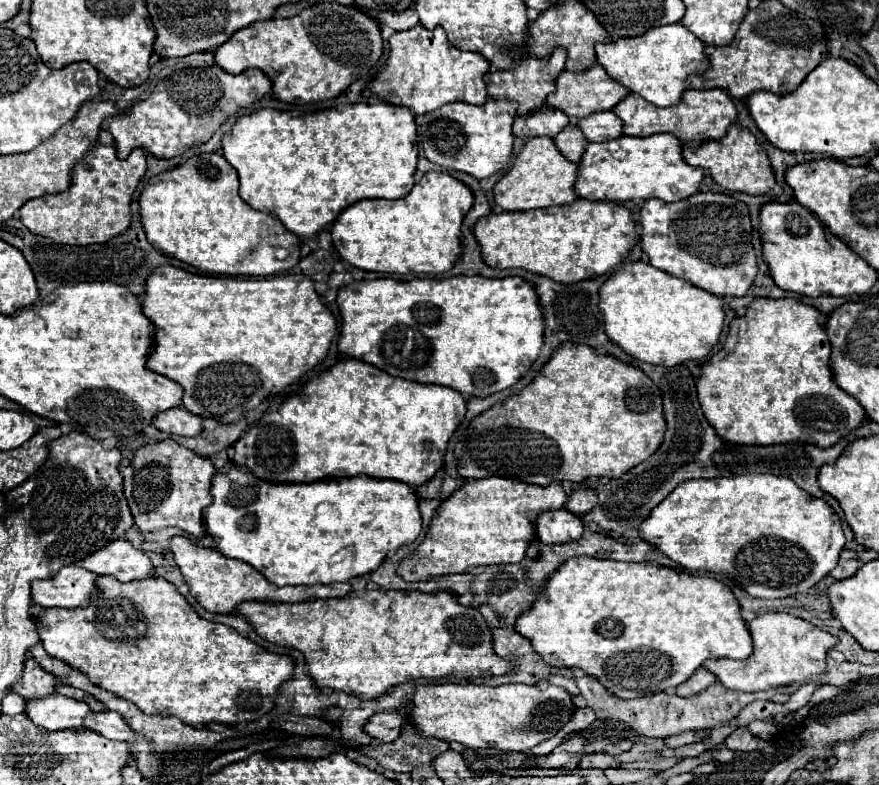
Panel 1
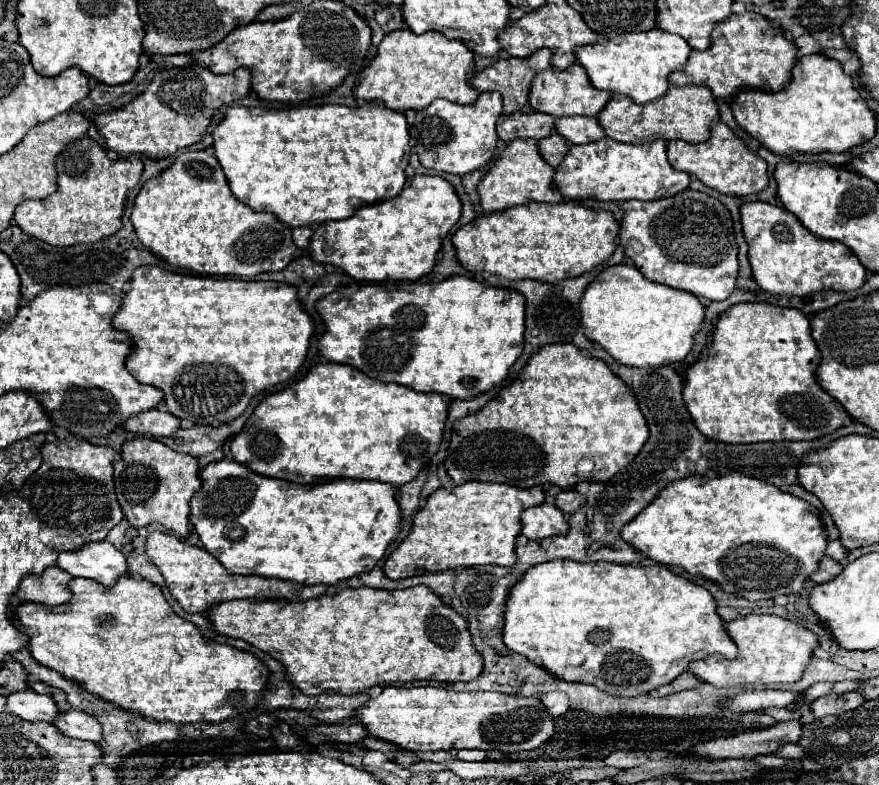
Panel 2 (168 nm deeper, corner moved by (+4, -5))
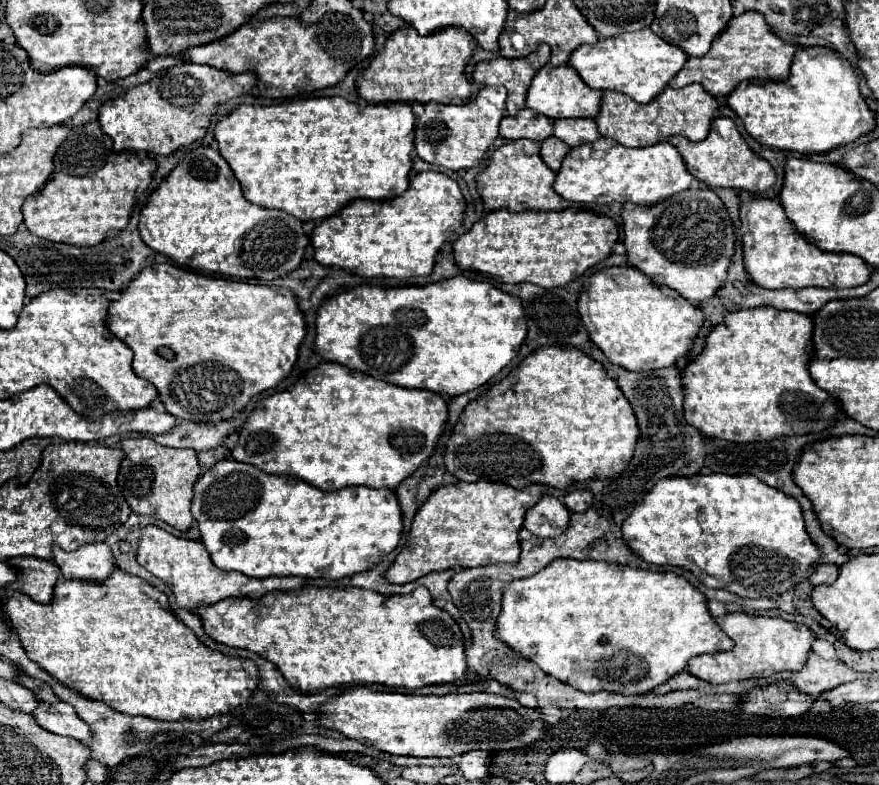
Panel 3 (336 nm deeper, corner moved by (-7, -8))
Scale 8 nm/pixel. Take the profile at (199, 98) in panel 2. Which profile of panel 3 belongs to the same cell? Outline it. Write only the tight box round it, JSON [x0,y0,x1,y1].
[99,63,257,155]

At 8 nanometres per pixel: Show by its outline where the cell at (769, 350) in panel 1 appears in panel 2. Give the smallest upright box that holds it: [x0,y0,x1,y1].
[682,302,846,444]

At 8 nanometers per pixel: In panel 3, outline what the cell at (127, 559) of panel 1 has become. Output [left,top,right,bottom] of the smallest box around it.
[53,543,117,583]

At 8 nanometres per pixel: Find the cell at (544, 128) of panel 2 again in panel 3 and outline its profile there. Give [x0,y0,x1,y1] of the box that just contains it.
[501,109,553,141]

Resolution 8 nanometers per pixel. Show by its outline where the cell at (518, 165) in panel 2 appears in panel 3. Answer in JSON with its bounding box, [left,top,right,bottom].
[477,139,563,211]

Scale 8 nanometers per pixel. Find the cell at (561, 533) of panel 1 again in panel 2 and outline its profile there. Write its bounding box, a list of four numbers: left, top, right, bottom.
[520,502,568,540]

